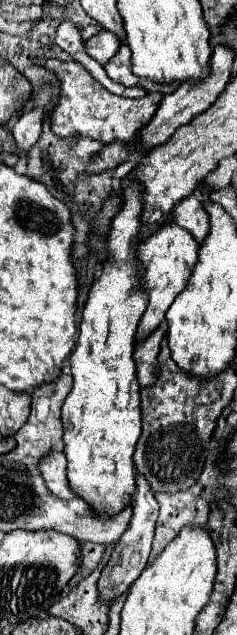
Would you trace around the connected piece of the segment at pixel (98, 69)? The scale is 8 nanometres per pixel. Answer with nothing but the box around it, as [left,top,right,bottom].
[56,18,146,98]

